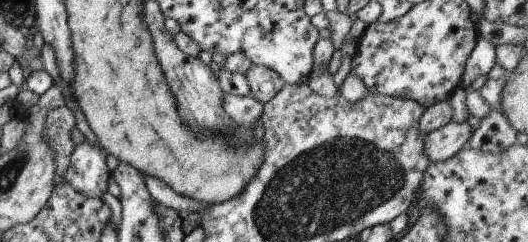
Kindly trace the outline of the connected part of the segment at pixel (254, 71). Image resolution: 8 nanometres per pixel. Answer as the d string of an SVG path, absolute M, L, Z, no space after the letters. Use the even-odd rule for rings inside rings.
M251 65L243 75L247 81L250 95L261 104L270 101L285 84L275 71L261 65Z

